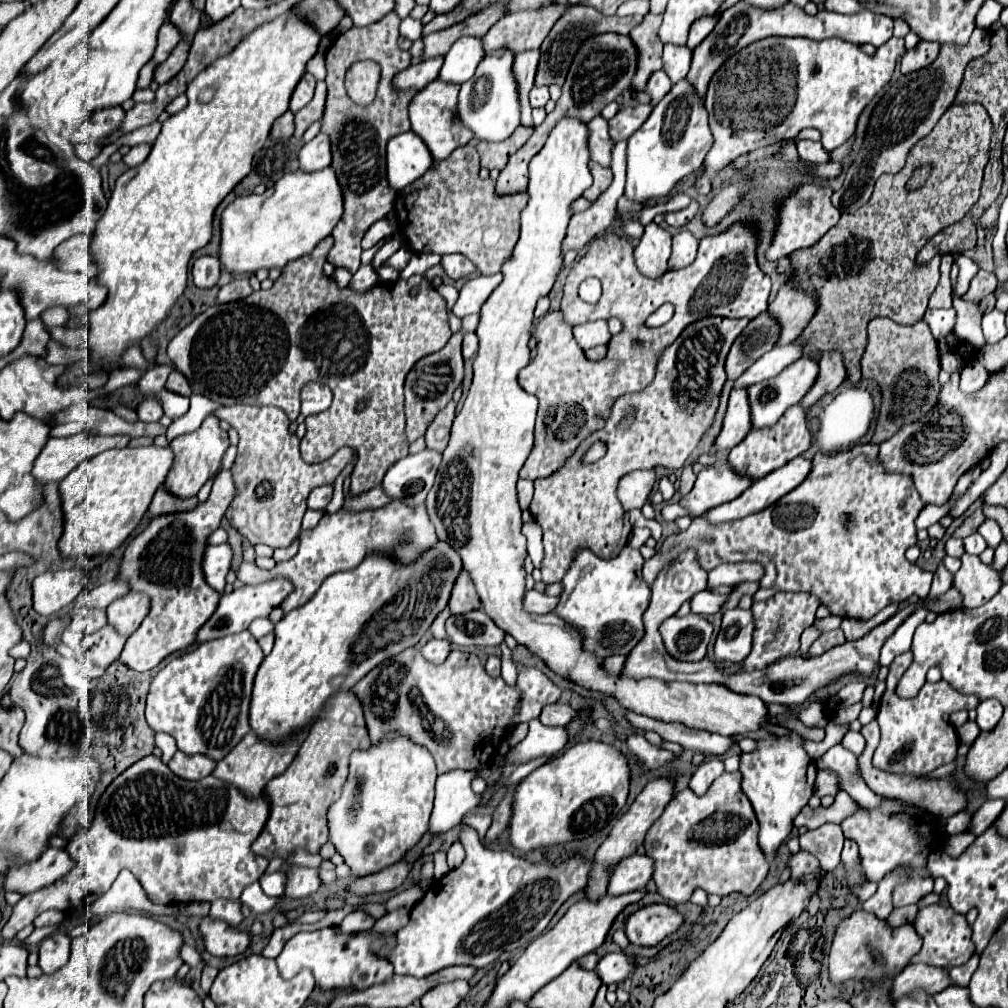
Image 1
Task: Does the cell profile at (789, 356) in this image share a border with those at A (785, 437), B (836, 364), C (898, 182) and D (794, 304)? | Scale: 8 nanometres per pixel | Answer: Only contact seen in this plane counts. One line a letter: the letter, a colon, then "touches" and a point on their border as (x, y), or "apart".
A: apart
B: apart
C: touches (801, 346)
D: touches (784, 344)

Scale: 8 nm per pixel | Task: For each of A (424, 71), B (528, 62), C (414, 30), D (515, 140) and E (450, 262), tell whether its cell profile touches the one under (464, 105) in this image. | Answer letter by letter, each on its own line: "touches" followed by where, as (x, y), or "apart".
A: apart
B: touches (516, 89)
C: apart
D: touches (500, 140)
E: apart

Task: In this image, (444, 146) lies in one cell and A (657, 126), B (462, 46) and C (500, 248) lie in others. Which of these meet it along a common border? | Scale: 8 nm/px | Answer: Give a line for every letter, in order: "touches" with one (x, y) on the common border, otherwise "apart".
A: apart
B: touches (447, 82)
C: touches (452, 152)

